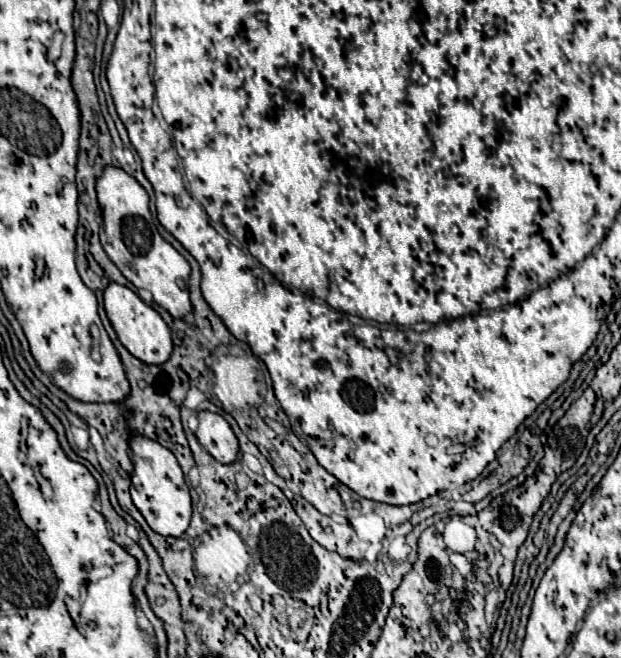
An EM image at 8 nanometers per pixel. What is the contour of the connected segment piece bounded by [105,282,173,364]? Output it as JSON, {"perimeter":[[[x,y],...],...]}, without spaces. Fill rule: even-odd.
{"perimeter":[[[111,282],[107,286],[107,306],[105,308],[109,312],[109,320],[111,320],[113,328],[115,328],[121,344],[135,358],[139,358],[139,360],[143,360],[147,364],[163,364],[171,356],[173,342],[171,342],[171,330],[169,330],[169,326],[133,290],[129,290],[127,286]]]}

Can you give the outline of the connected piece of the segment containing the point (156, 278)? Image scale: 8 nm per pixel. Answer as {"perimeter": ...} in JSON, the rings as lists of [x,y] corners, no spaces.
{"perimeter":[[[105,168],[97,180],[97,198],[99,206],[103,212],[103,226],[101,226],[101,244],[111,258],[111,262],[123,272],[123,276],[135,286],[135,288],[145,288],[151,292],[153,300],[165,308],[173,318],[185,318],[187,314],[193,312],[191,300],[189,300],[189,262],[169,244],[161,238],[159,232],[151,232],[149,226],[151,222],[147,218],[153,218],[149,212],[149,196],[145,188],[127,172],[121,168]]]}

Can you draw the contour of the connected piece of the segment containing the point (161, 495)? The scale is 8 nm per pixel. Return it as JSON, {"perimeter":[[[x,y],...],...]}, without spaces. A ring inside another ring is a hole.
{"perimeter":[[[129,432],[129,450],[135,466],[131,474],[133,504],[155,532],[163,536],[181,536],[189,528],[191,496],[173,452],[163,448],[159,442],[149,440],[145,436],[137,436],[133,432]]]}

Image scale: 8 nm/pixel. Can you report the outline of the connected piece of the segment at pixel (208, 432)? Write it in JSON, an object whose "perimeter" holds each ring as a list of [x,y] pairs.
{"perimeter":[[[199,412],[199,444],[221,464],[233,464],[239,458],[239,442],[227,420],[213,412]]]}

